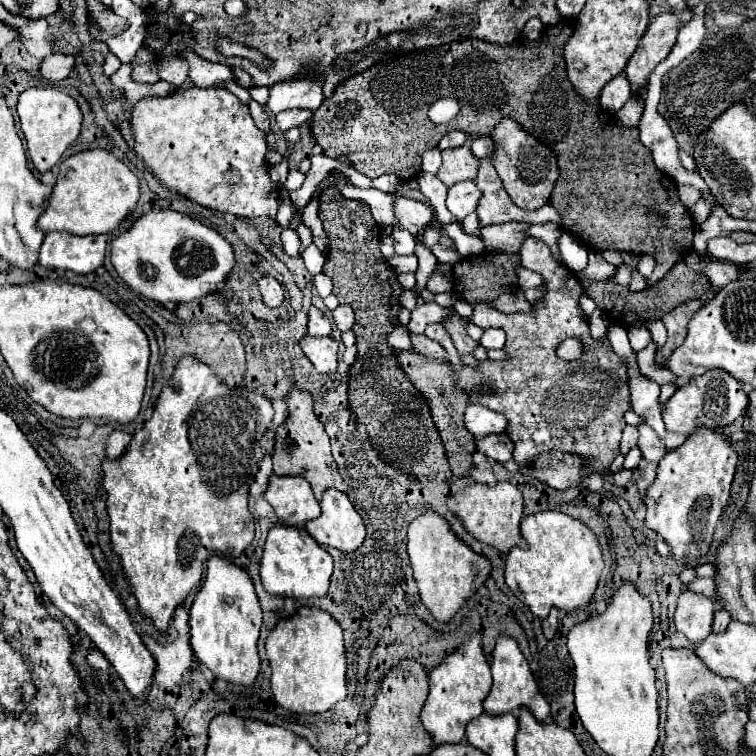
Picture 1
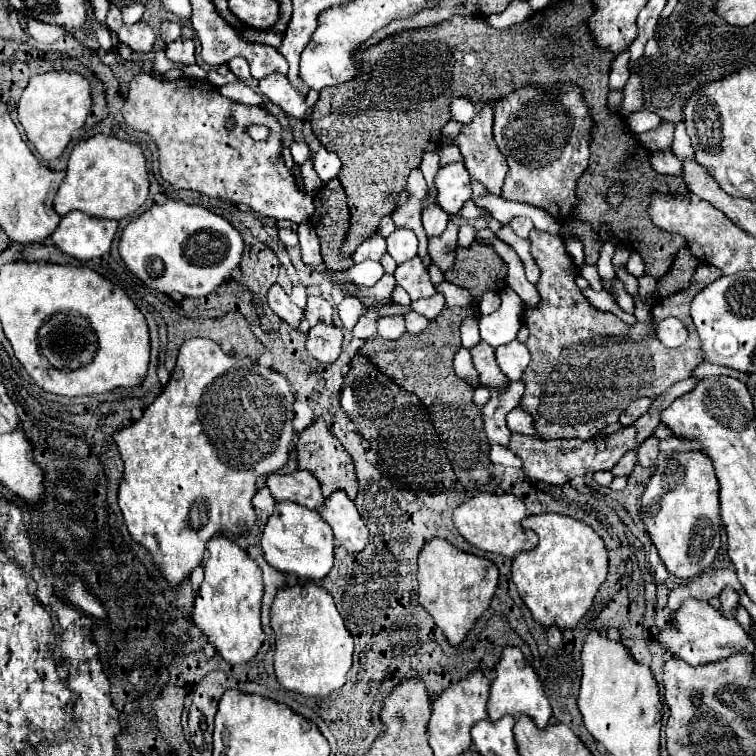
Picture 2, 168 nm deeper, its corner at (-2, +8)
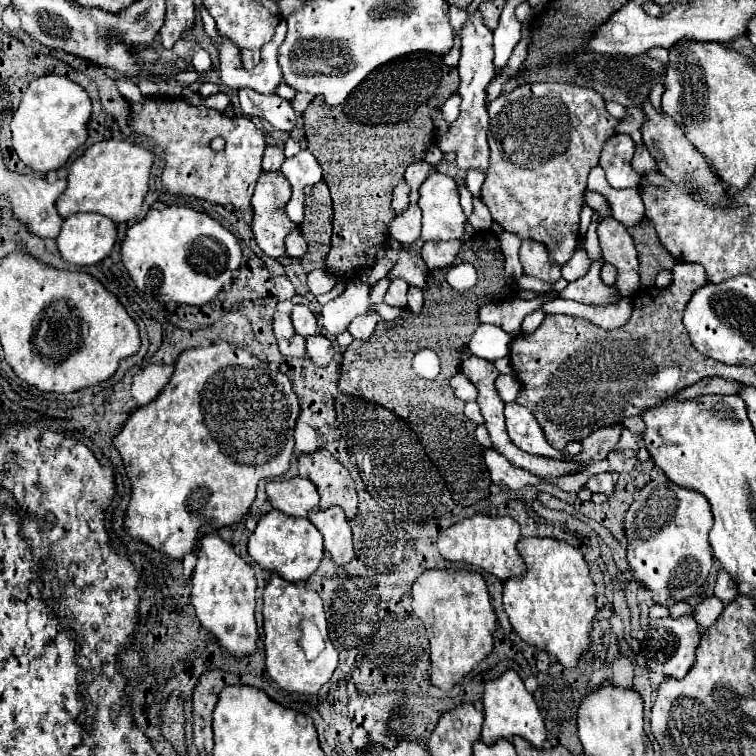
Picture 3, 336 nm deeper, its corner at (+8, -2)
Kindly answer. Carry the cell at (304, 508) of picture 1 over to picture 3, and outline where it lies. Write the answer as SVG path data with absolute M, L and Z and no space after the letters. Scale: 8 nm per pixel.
M304 477L268 481L266 493L274 509L292 517L306 517L308 511L318 509L320 501L316 485Z

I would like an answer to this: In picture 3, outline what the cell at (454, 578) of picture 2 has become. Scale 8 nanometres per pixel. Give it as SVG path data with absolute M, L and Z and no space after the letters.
M430 569L412 585L412 609L424 621L430 639L430 683L452 689L466 673L492 653L496 615L490 605L486 581L480 573Z

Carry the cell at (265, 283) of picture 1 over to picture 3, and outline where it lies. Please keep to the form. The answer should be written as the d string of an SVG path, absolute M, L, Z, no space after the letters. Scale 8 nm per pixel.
M276 313L276 317L274 317L274 333L276 333L282 355L306 357L306 339L294 331L290 315Z

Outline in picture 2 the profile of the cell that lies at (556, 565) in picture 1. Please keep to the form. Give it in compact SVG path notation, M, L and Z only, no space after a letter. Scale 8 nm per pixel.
M540 513L530 515L522 521L524 527L532 529L538 535L538 545L530 551L524 551L512 559L512 581L524 599L526 607L532 611L532 617L544 625L558 625L560 629L572 629L578 625L578 621L586 615L586 611L592 605L594 595L598 593L598 587L606 579L608 573L608 553L604 547L604 541L600 535L584 521L578 521L574 517L558 515L558 513Z

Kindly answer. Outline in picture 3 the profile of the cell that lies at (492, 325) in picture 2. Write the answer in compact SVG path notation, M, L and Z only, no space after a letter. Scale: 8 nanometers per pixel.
M480 325L476 329L476 333L472 335L468 349L472 351L472 355L478 355L488 361L498 361L502 357L508 357L510 341L512 341L512 337L508 333L504 333L500 327Z

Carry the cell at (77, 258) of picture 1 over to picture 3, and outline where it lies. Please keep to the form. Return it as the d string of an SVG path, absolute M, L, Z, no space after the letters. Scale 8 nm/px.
M70 215L58 235L58 249L72 265L94 265L110 255L118 235L118 225L102 215Z

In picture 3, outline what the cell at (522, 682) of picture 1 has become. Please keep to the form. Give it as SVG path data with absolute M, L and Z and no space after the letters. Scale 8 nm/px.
M508 669L504 671L498 679L488 681L484 685L484 727L482 727L482 741L486 745L494 745L500 739L512 739L514 735L524 737L526 741L530 741L534 747L542 749L544 741L546 741L546 727L542 721L542 715L538 711L538 705L532 697L532 693L526 691L522 679L518 677L516 671Z

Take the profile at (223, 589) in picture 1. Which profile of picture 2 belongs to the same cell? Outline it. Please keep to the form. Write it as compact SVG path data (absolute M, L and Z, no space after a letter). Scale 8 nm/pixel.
M216 535L208 541L208 559L204 563L204 581L194 601L194 625L206 635L208 643L230 665L242 665L258 653L264 643L264 631L260 627L260 601L264 585L262 571L234 541L224 535Z

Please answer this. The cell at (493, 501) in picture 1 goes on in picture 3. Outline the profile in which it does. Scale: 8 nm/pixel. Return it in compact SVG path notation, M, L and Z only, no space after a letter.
M474 515L468 519L458 521L452 525L446 535L440 535L438 539L438 551L442 559L452 563L468 563L474 567L484 569L486 573L492 573L502 583L510 577L522 577L526 575L526 567L522 557L518 555L516 543L520 539L520 527L512 517L488 517L488 515Z

